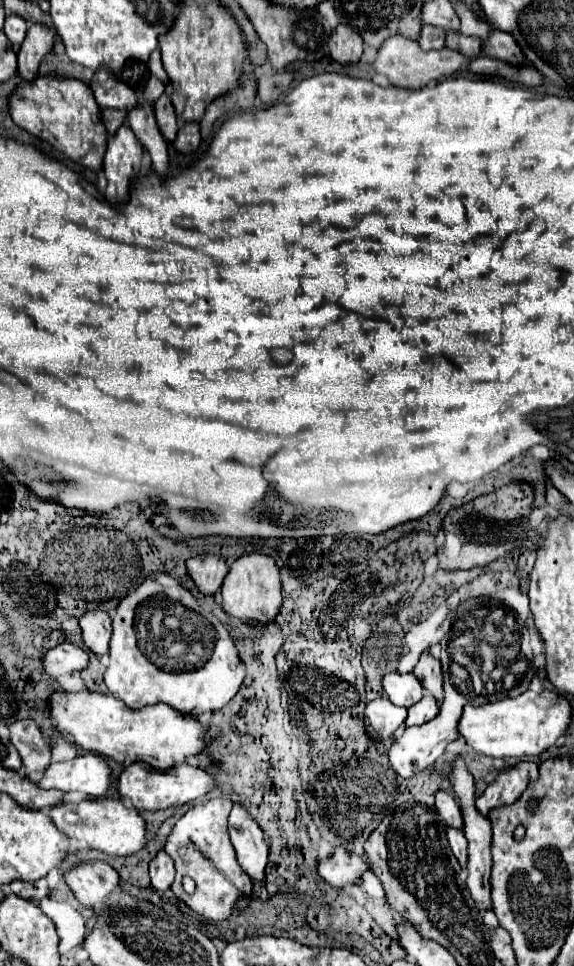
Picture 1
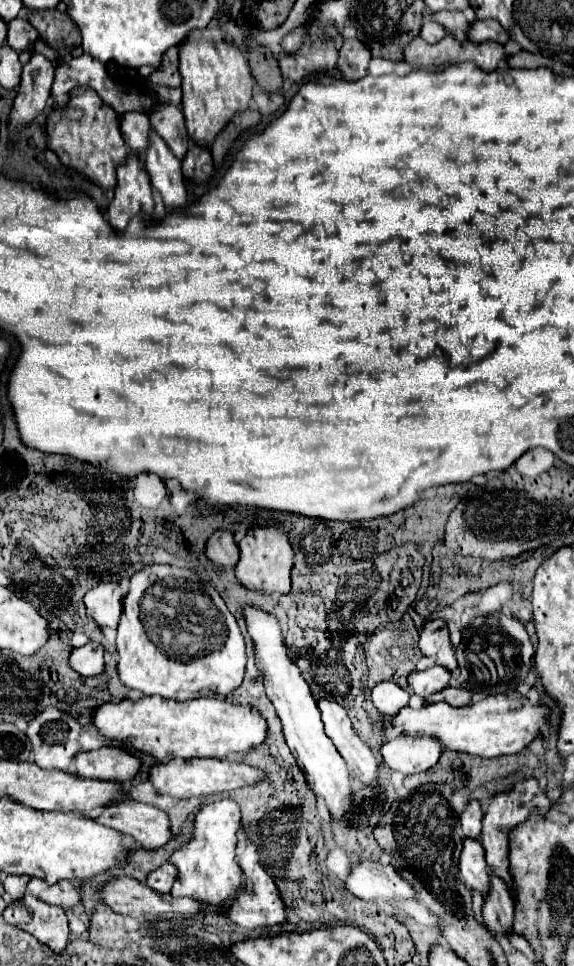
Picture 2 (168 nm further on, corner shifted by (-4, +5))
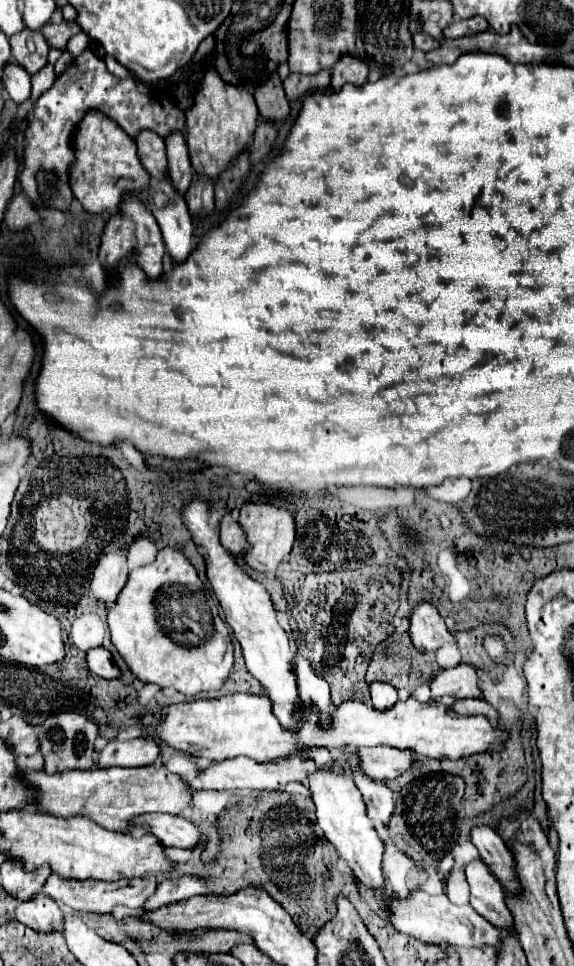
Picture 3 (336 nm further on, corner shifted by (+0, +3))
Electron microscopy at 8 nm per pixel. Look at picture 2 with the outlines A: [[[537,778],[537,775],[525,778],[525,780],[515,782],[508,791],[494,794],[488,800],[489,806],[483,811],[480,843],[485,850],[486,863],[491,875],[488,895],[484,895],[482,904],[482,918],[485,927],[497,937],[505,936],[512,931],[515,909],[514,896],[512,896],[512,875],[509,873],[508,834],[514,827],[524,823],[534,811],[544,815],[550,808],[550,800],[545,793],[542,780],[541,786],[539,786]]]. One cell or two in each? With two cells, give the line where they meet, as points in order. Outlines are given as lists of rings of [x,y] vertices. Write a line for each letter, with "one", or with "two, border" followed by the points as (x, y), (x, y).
A: two, border (491, 874), (500, 878), (511, 891)

